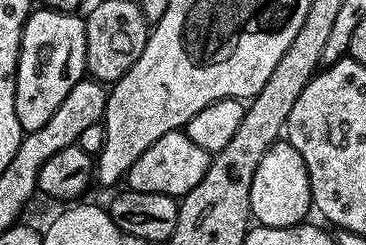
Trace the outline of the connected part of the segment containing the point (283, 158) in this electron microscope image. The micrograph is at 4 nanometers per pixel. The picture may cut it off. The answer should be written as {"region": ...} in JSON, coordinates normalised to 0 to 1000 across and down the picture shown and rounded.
{"region":[[[768,567],[740,592],[694,698],[694,747],[683,747],[683,845],[699,918],[727,927],[792,927],[822,914],[855,849],[847,731],[825,633],[803,616],[784,571]]]}

